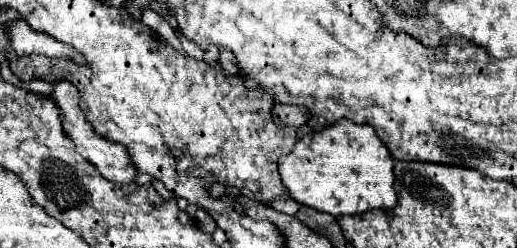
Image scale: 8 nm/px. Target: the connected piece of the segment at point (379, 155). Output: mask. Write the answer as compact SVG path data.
M349 119L337 121L331 129L311 131L297 141L291 153L279 159L279 175L283 185L289 189L289 195L307 207L329 213L333 217L339 215L357 215L369 209L391 209L397 203L397 193L393 189L393 157L383 145L383 141L375 135L371 125L353 123Z

